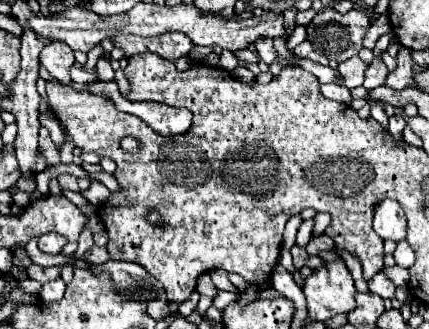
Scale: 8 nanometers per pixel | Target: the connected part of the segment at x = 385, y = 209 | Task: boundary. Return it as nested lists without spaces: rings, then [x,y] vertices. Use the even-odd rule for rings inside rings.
[[[384,200],[376,206],[374,230],[384,240],[400,242],[406,238],[406,216],[396,200]]]

